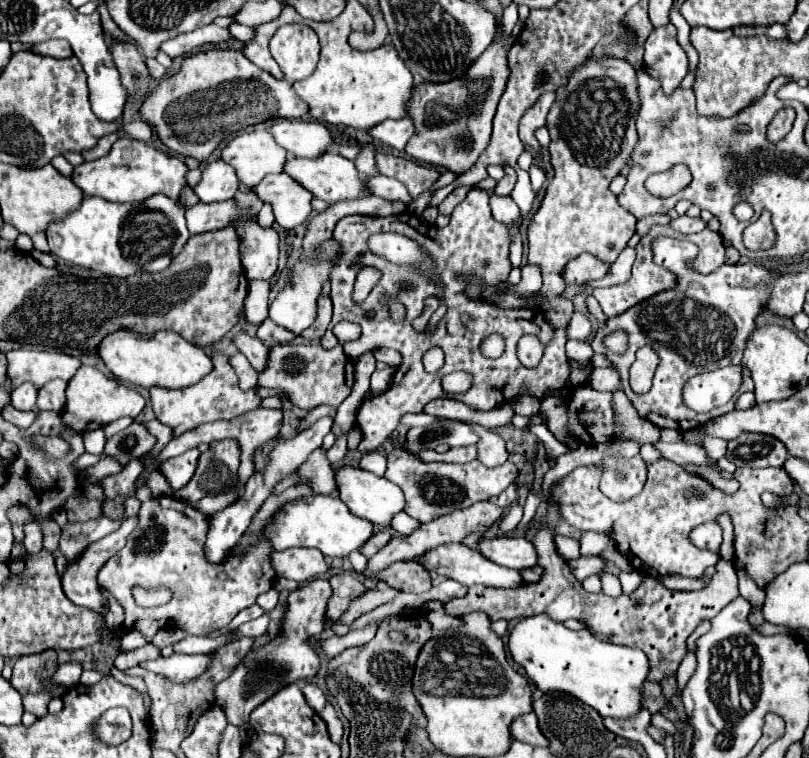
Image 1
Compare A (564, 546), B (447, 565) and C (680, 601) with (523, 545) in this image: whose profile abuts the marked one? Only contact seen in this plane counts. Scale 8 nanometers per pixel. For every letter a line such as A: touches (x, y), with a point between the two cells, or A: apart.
A: apart
B: touches (496, 562)
C: touches (536, 552)

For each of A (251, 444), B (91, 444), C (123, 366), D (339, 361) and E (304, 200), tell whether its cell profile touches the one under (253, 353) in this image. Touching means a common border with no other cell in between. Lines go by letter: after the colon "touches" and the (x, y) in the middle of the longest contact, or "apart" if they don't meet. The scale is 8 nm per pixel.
A: apart
B: apart
C: apart
D: touches (266, 361)
E: apart

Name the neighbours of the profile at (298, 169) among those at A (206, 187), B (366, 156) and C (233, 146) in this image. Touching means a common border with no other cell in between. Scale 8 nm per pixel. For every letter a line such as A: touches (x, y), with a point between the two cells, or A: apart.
A: apart
B: touches (359, 170)
C: touches (284, 163)

